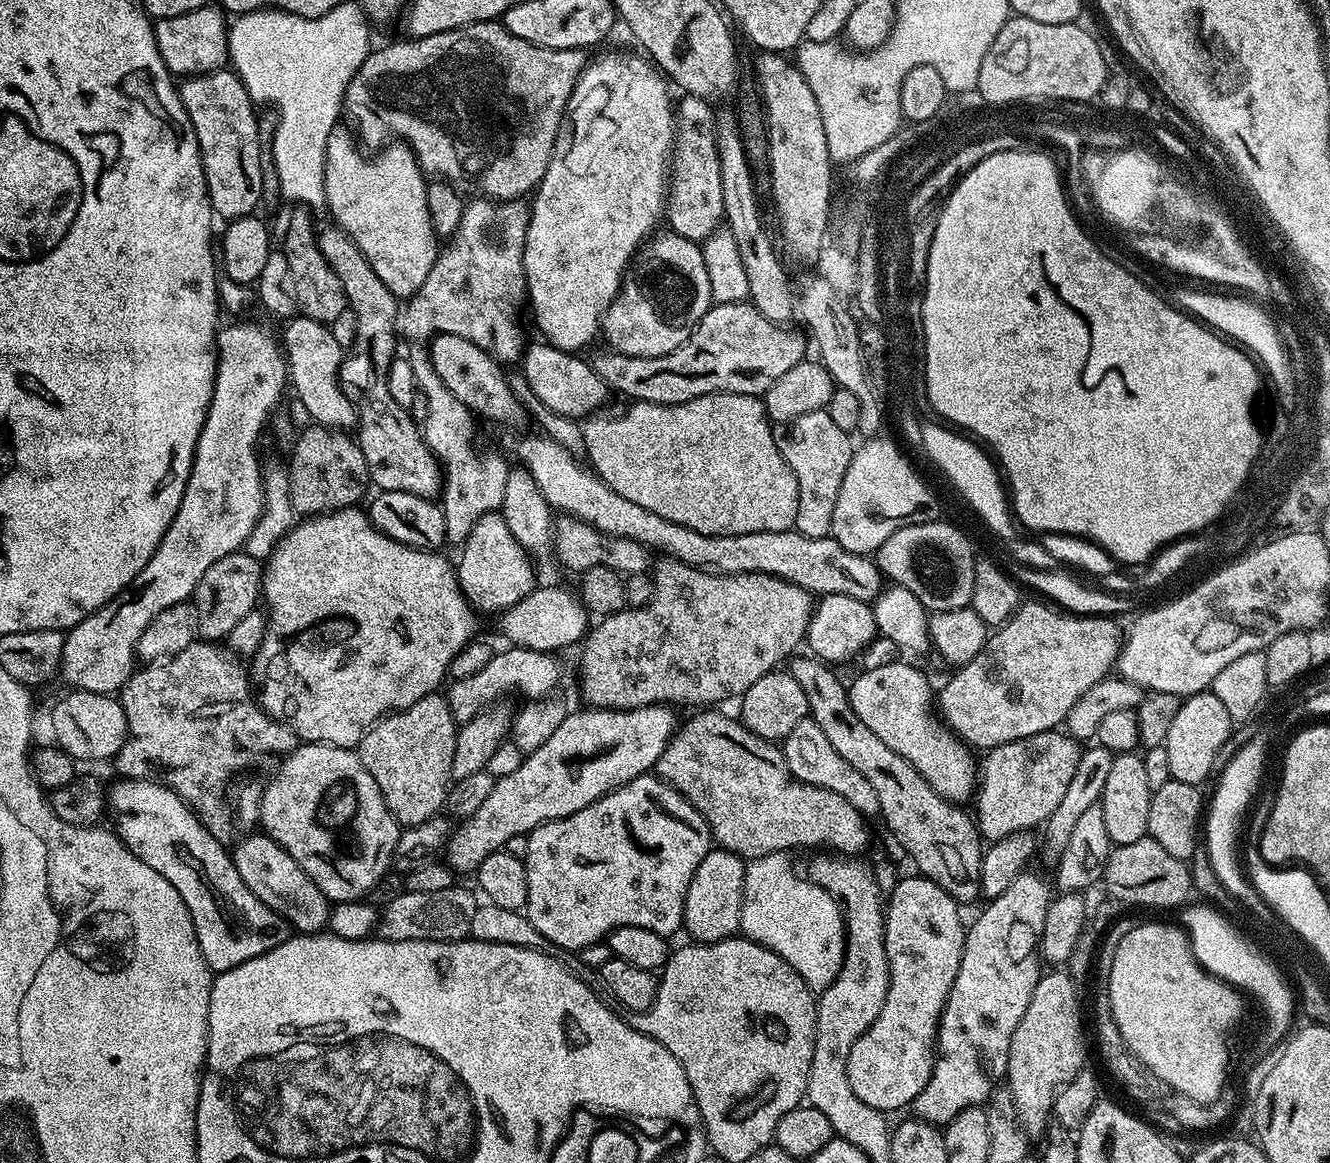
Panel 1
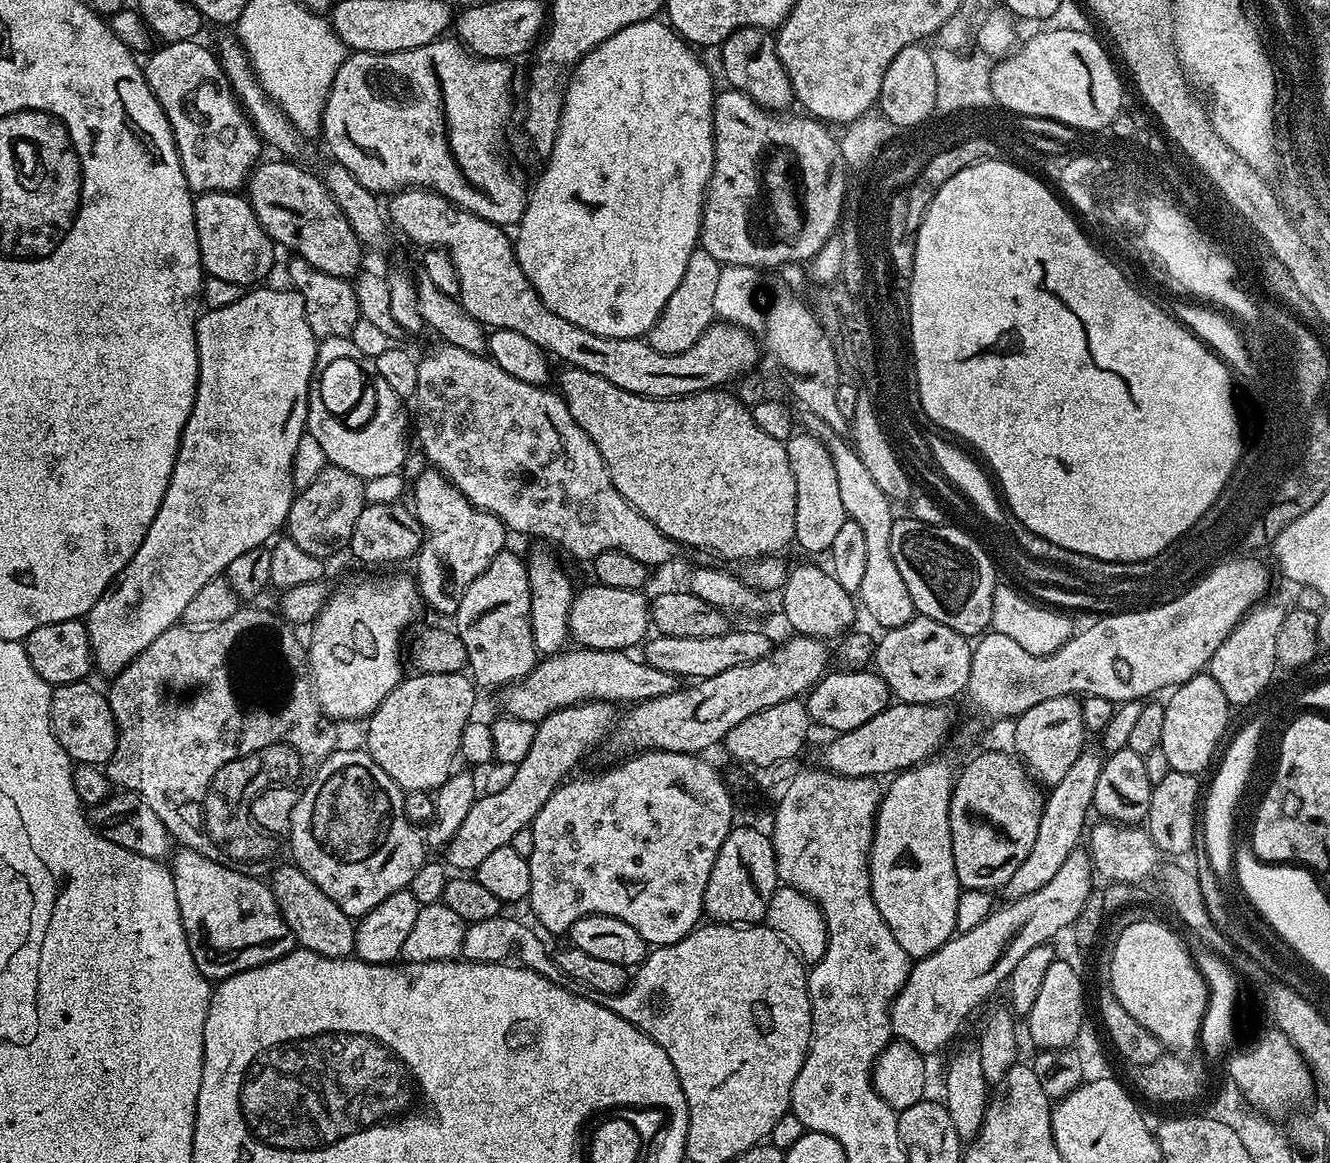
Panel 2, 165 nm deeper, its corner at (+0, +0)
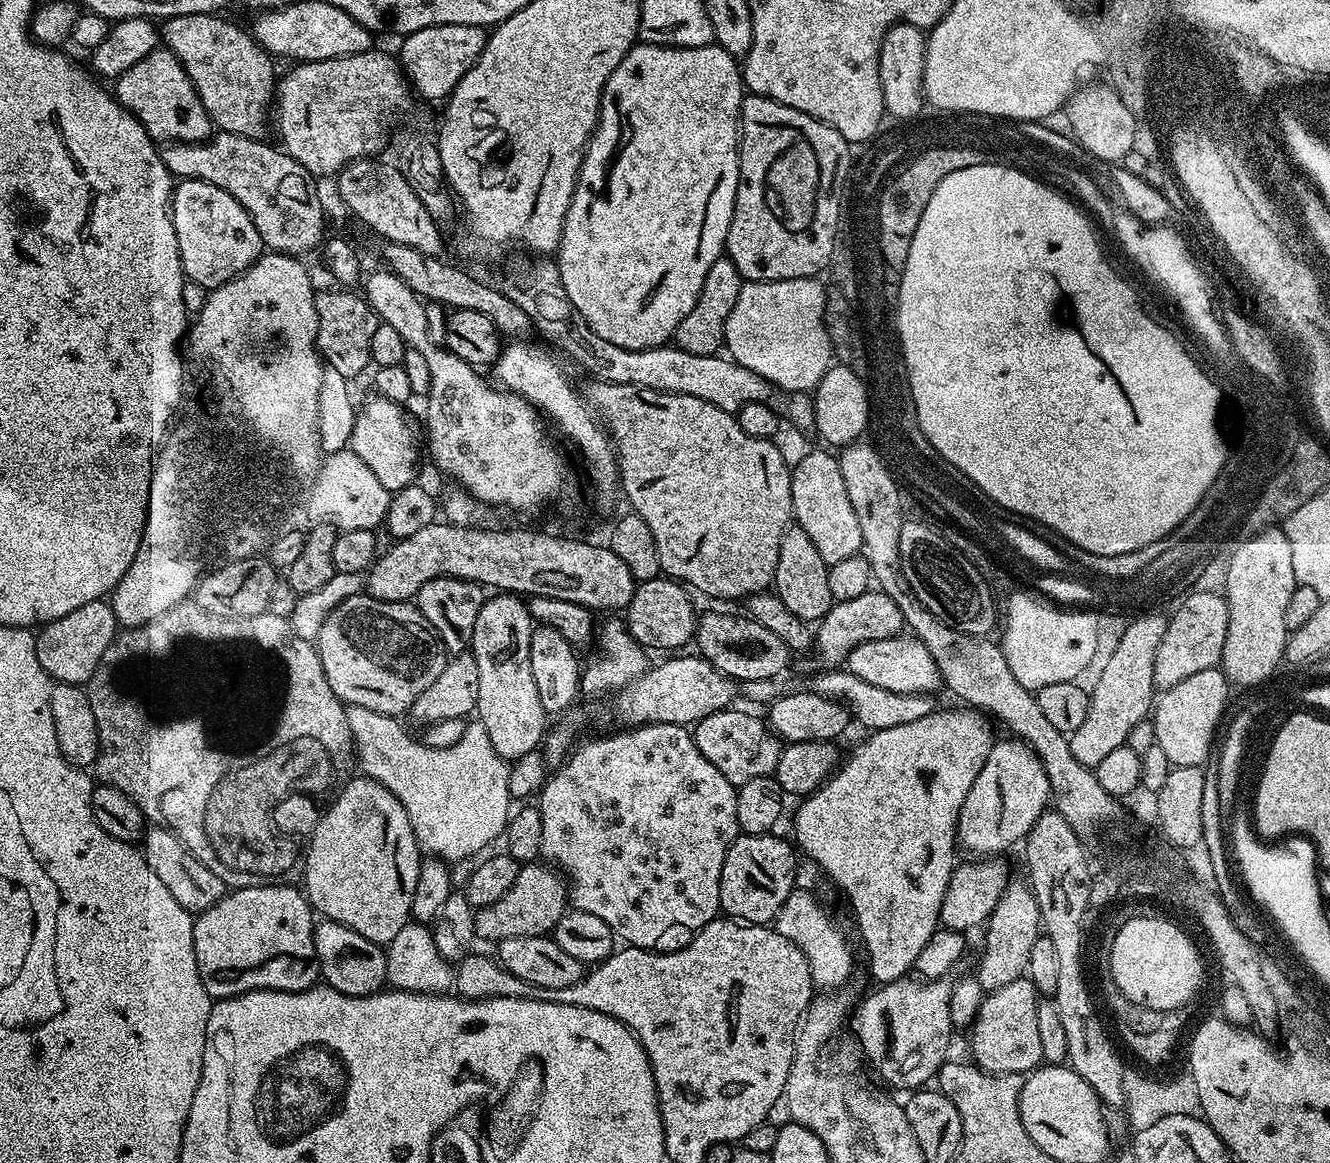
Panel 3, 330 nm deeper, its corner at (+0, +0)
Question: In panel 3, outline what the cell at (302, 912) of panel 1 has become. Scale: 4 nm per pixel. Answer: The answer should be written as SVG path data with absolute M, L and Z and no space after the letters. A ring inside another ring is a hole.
M321 919L314 930L314 950L320 966L320 976L329 988L351 996L369 996L381 991L388 978L388 957L379 944L362 938L358 930L342 926L342 922Z

